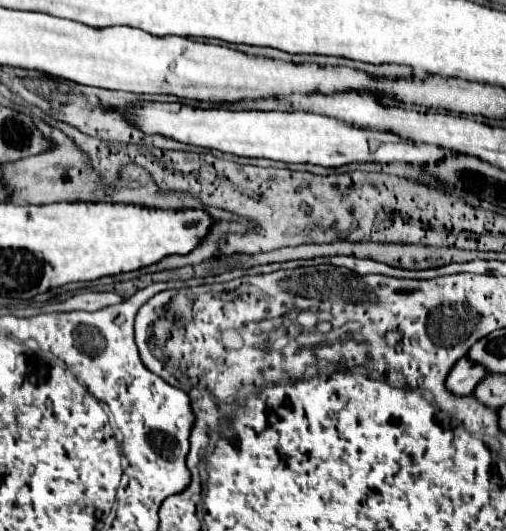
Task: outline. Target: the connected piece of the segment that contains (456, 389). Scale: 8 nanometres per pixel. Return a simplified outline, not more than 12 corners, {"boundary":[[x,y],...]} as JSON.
{"boundary":[[468,358],[454,364],[446,388],[470,396],[486,370]]}

